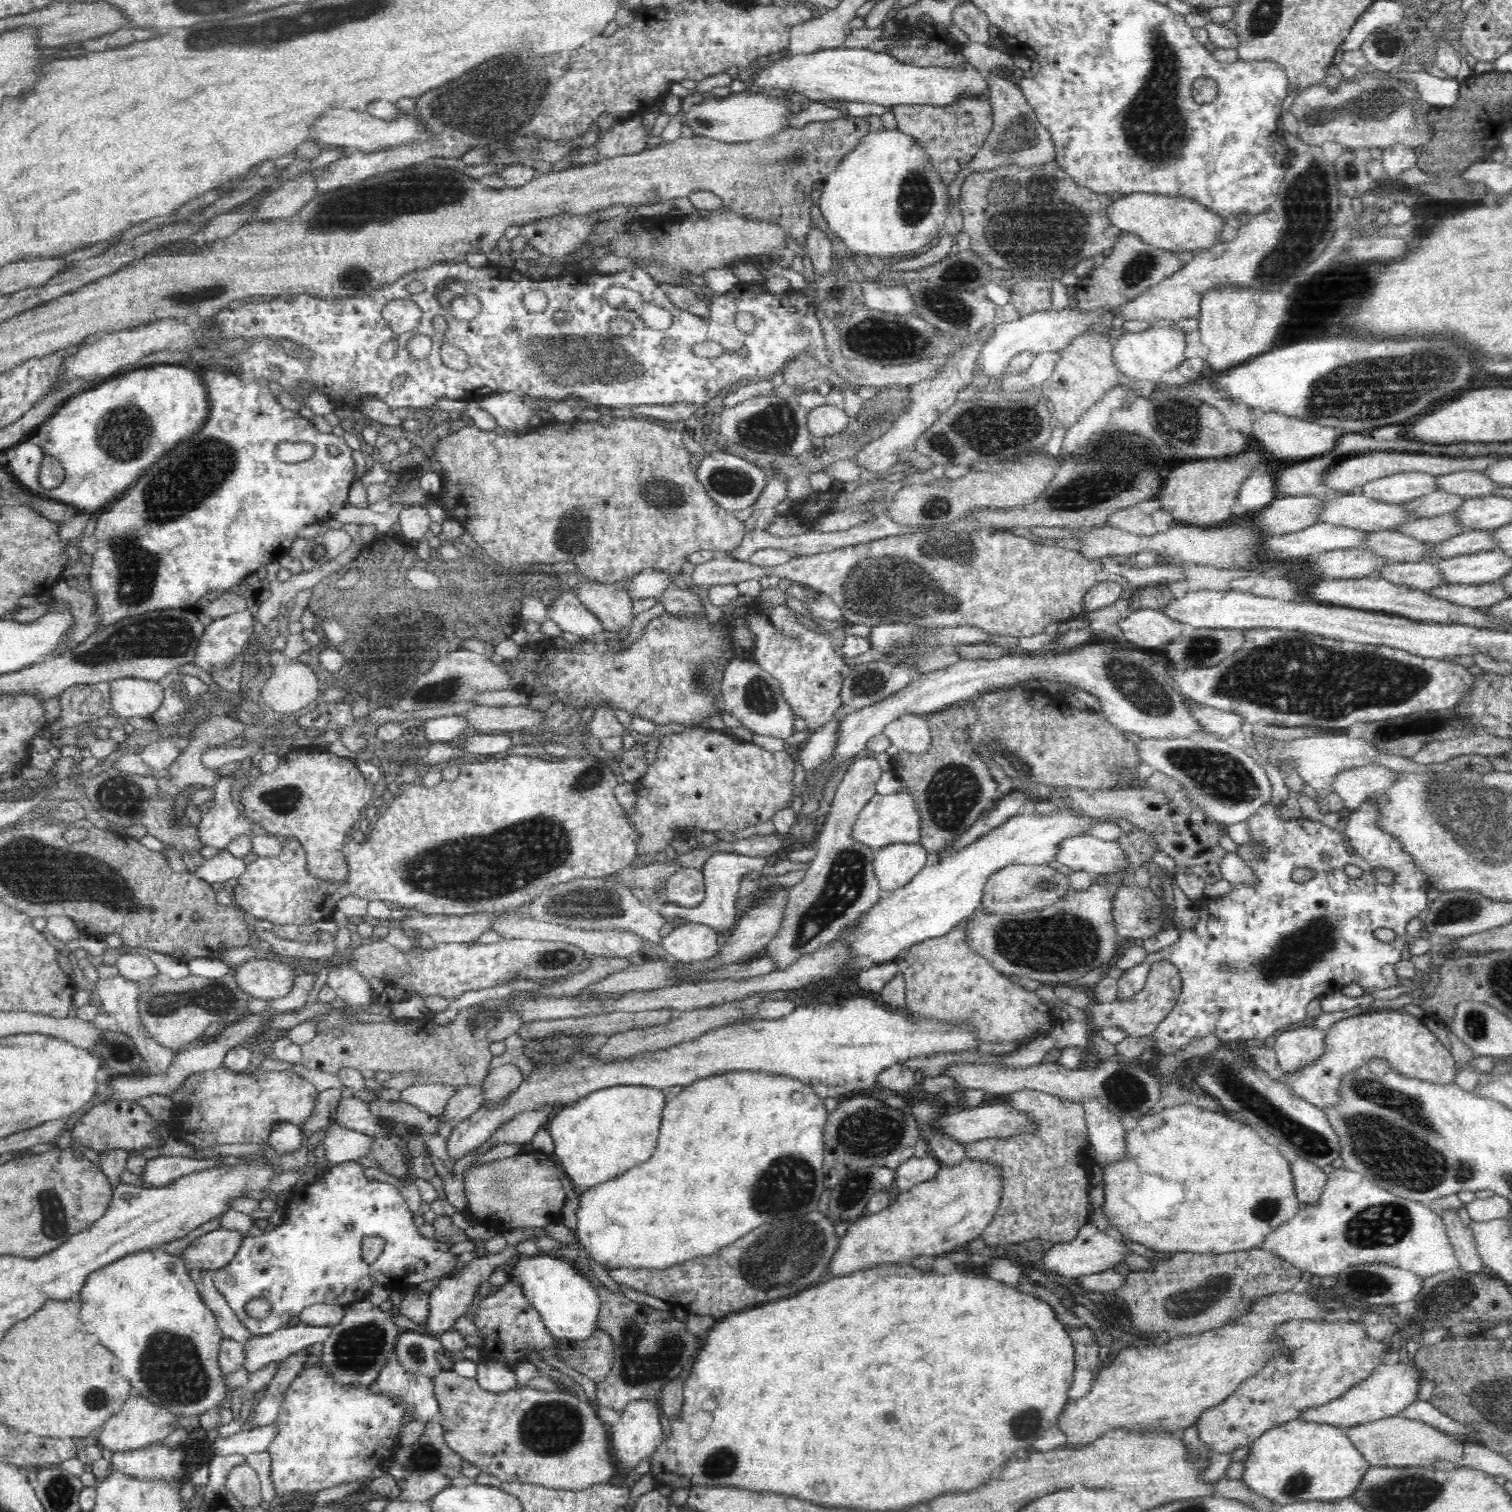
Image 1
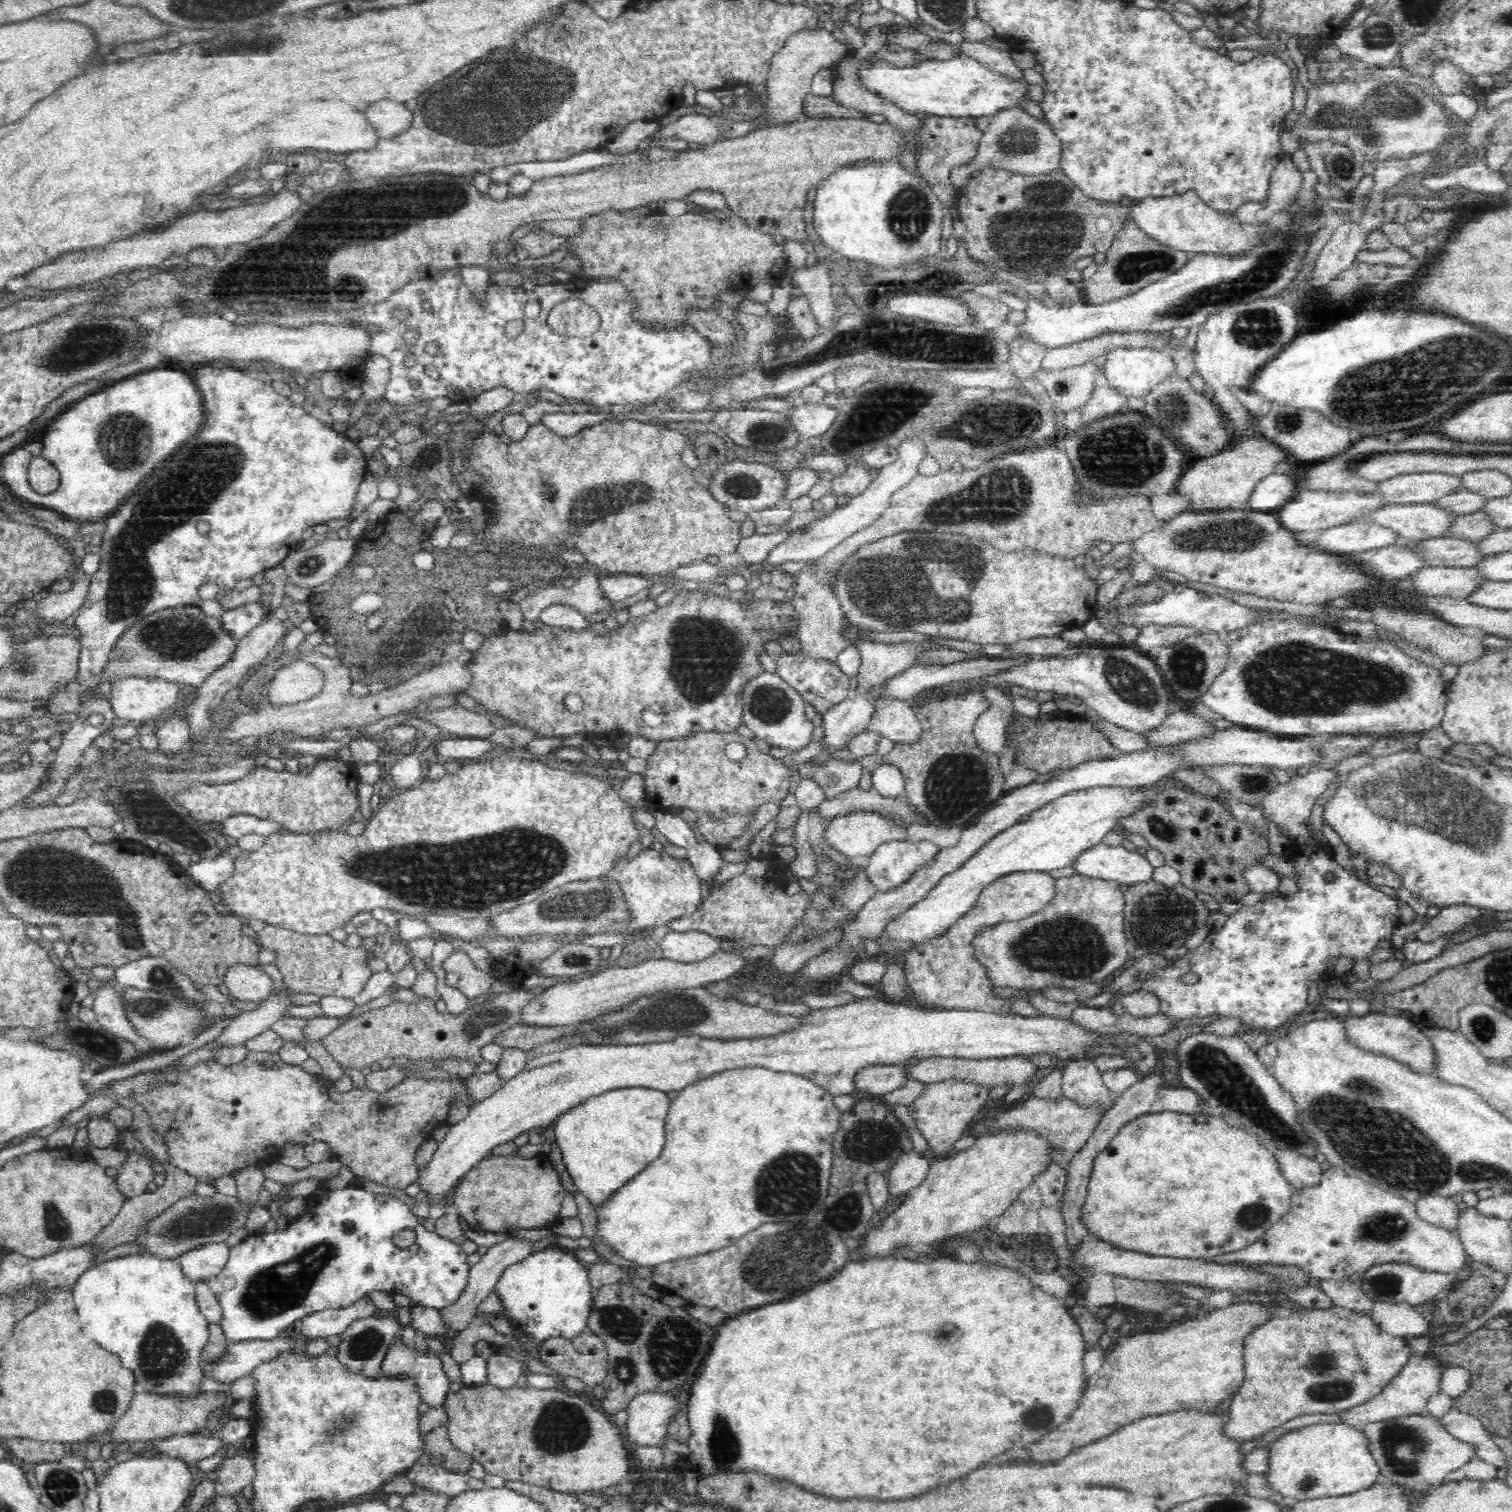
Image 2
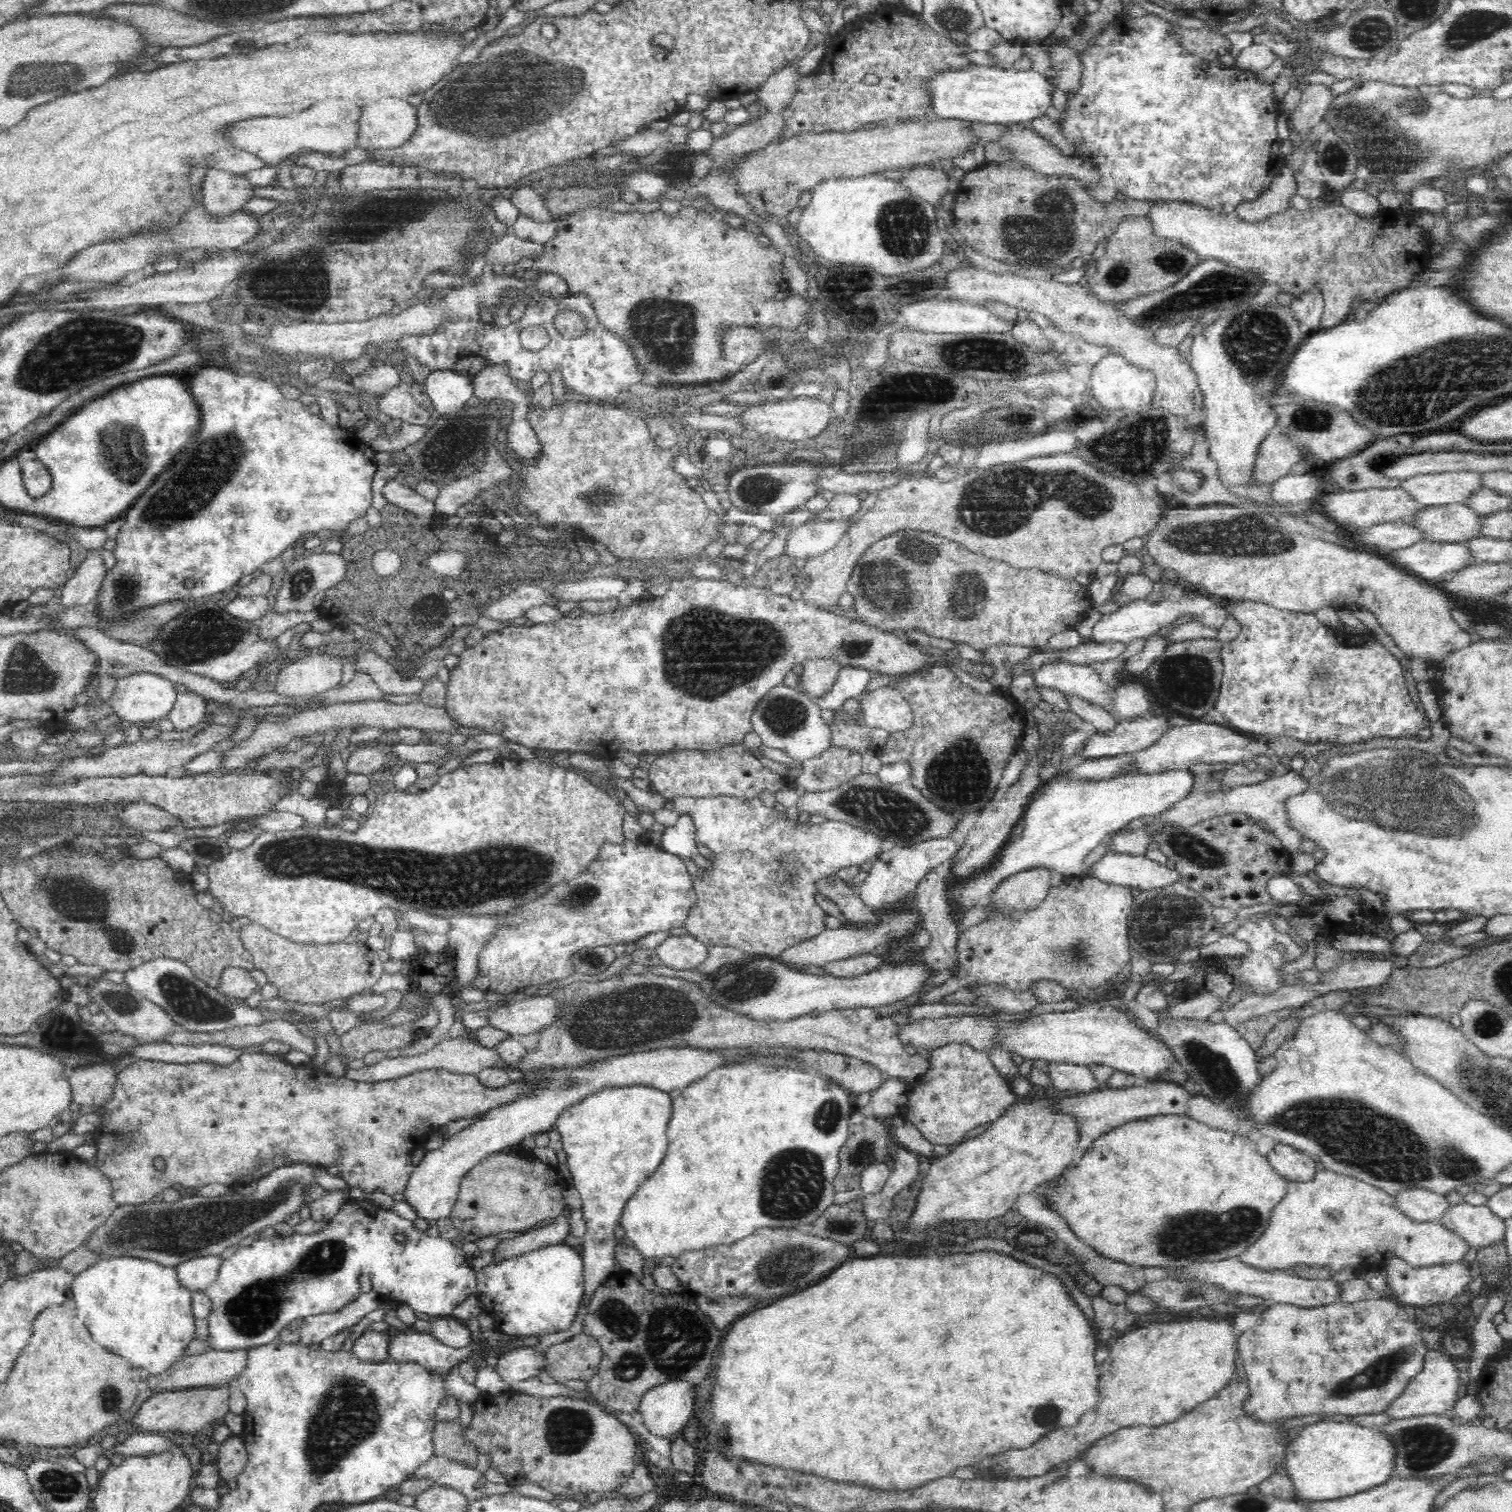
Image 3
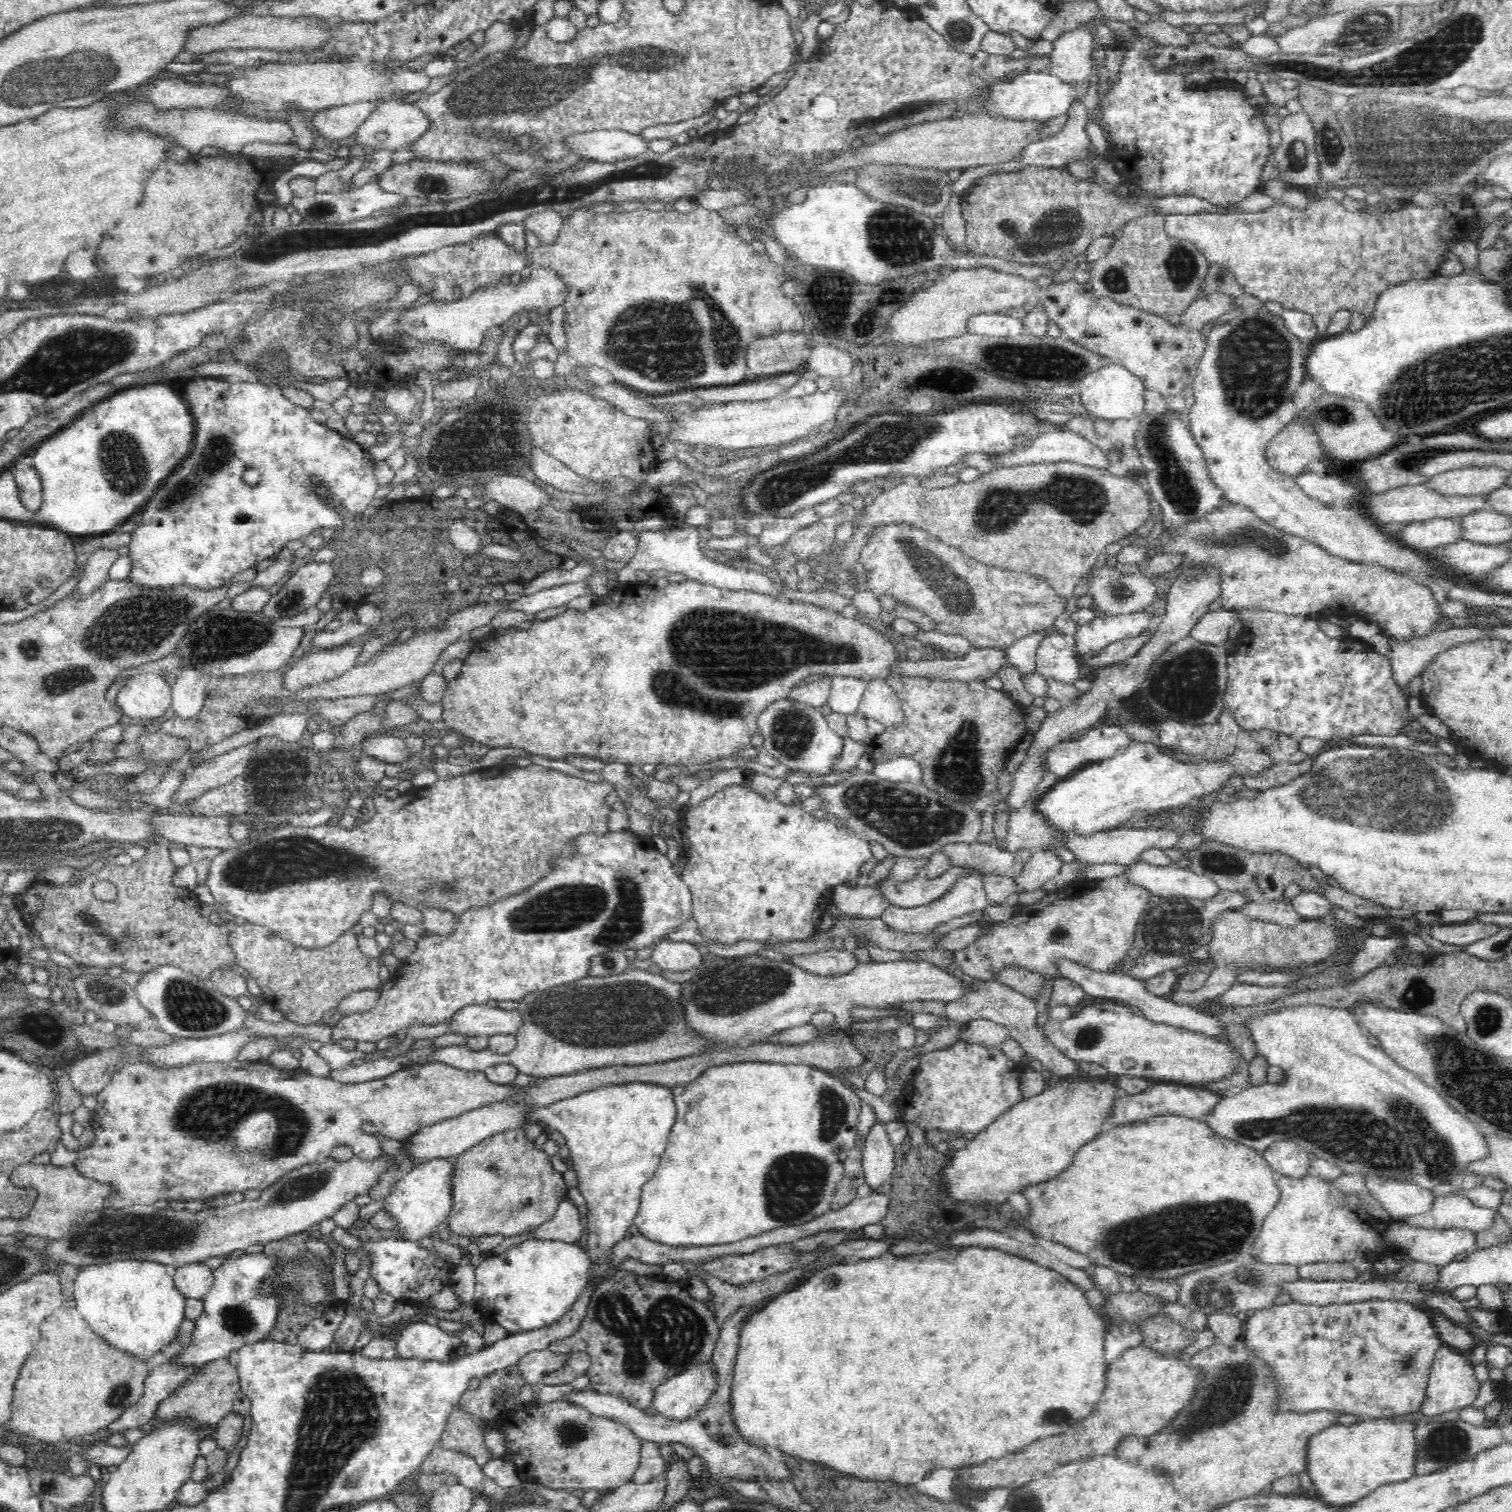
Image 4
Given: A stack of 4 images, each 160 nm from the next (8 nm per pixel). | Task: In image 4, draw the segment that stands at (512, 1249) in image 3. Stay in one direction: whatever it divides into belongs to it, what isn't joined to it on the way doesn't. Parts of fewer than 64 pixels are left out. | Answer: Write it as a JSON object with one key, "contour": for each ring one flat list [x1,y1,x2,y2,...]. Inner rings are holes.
{"contour":[[566,1198,558,1204,552,1220,542,1224,531,1232,532,1237,552,1238,568,1243,575,1243,585,1234,586,1226,582,1223,582,1216,578,1207,570,1199]]}

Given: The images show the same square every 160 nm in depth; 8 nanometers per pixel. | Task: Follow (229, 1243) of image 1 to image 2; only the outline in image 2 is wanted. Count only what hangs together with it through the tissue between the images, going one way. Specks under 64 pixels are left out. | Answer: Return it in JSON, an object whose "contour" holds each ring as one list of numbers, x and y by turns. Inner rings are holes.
{"contour":[[216,1244,214,1247,200,1248,180,1256,180,1263,184,1277,194,1284,207,1282,220,1274,229,1258,226,1244]]}

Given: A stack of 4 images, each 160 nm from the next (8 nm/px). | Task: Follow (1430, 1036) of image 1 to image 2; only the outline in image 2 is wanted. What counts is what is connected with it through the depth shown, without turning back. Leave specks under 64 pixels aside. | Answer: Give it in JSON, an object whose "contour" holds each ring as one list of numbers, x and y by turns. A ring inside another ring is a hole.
{"contour":[[1372,1011,1362,1017,1353,1016,1344,1020,1347,1024,1347,1037,1360,1048,1370,1052,1378,1052,1410,1064,1416,1072,1430,1072,1433,1074,1432,1047,1428,1039,1416,1029,1415,1022,1402,1017,1386,1016,1382,1012]]}

